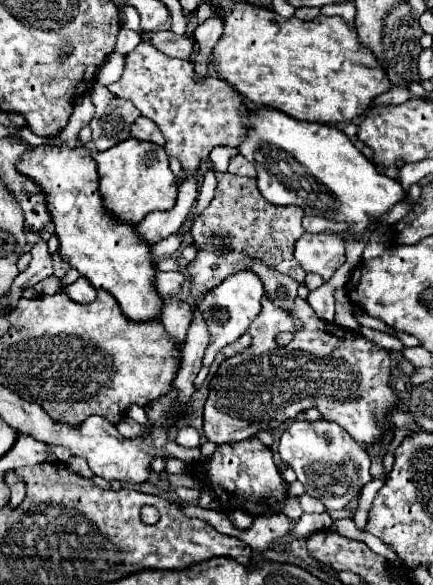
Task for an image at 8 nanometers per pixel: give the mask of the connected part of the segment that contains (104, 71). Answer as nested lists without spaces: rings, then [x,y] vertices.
[[[111,53],[103,65],[99,67],[97,71],[97,83],[101,85],[109,85],[113,81],[117,81],[121,77],[121,71],[123,71],[123,61],[125,61],[125,55],[119,55],[119,53]]]

